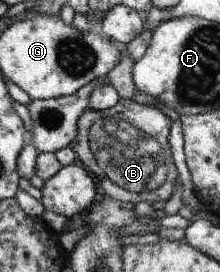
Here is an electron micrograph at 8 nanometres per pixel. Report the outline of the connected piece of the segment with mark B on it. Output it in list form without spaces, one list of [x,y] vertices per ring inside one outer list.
[[[119,98],[119,101],[109,109],[93,111],[85,108],[85,111],[77,119],[77,135],[68,145],[79,159],[79,164],[95,183],[103,190],[102,196],[119,200],[121,203],[146,202],[153,204],[158,201],[167,201],[171,197],[177,184],[177,170],[171,159],[171,150],[167,143],[171,121],[157,107],[142,105],[133,100]]]

